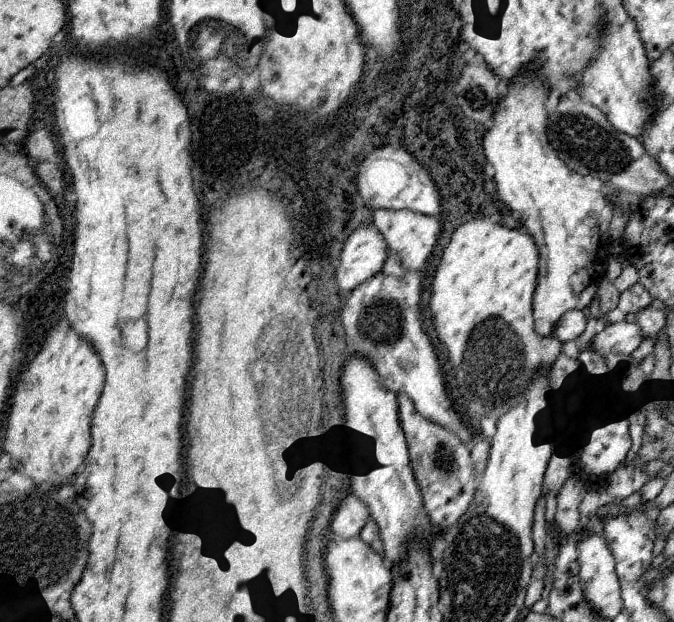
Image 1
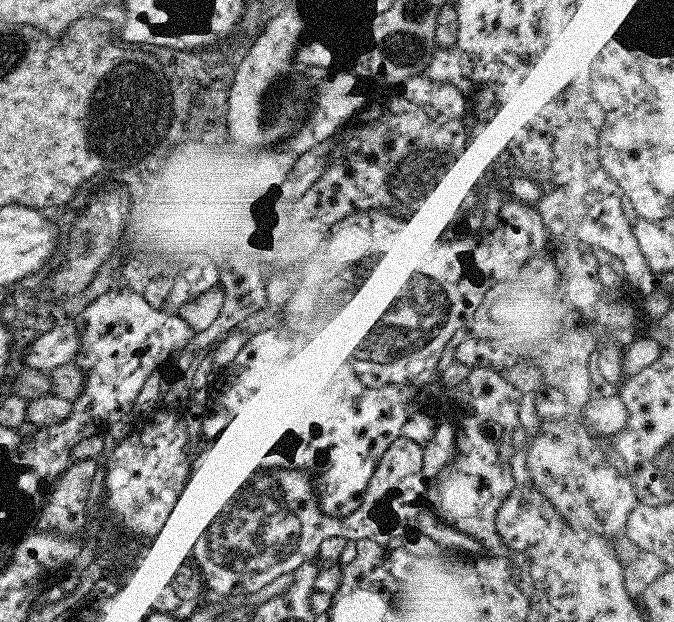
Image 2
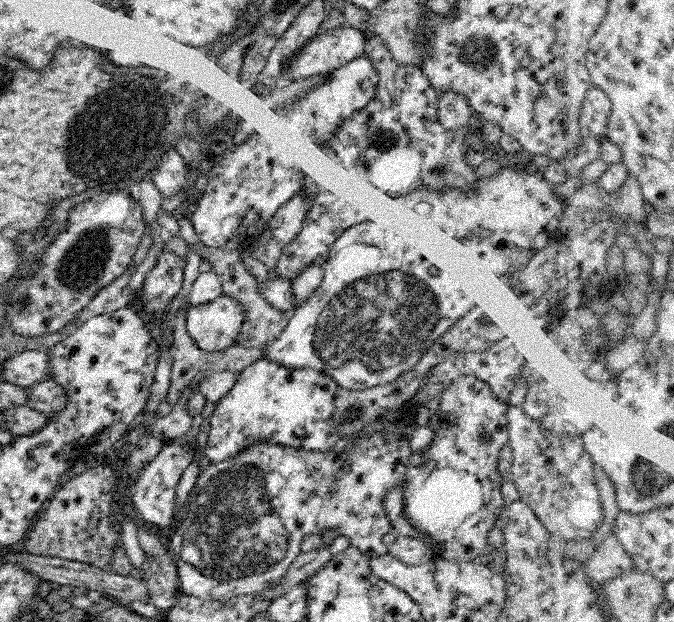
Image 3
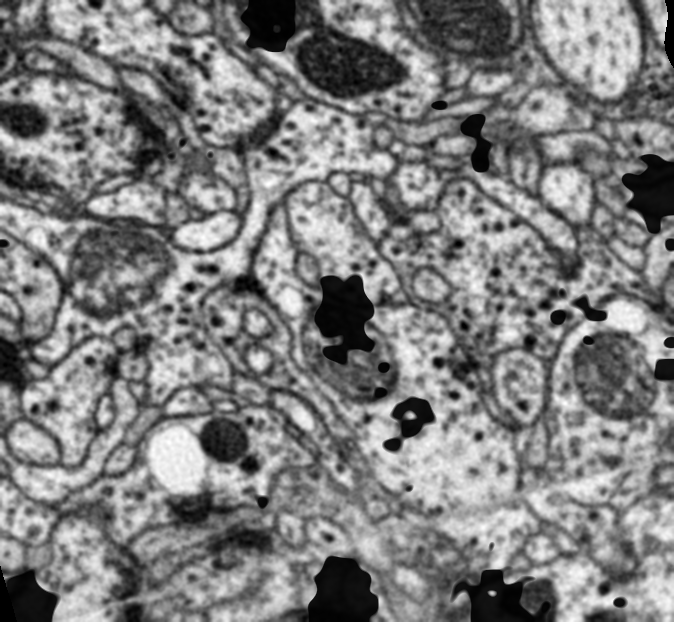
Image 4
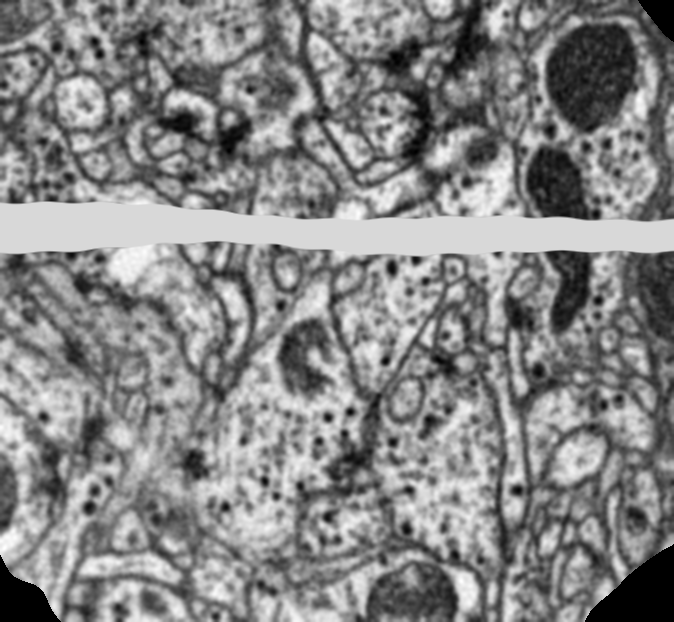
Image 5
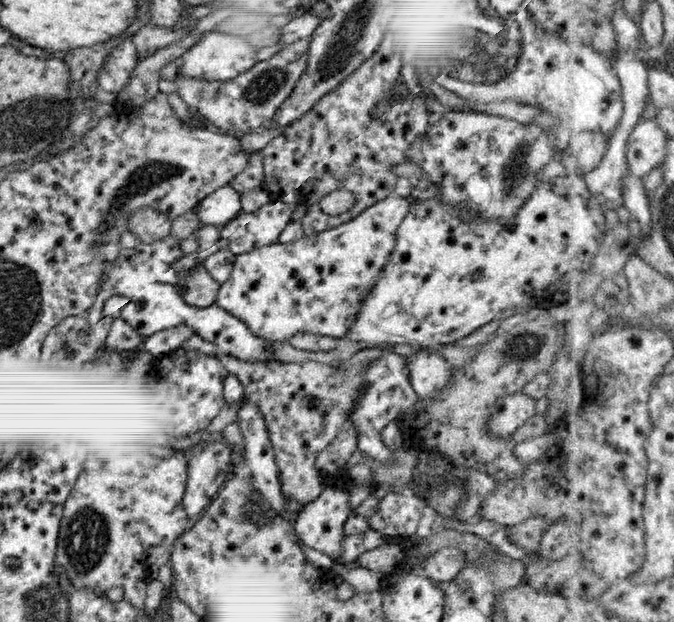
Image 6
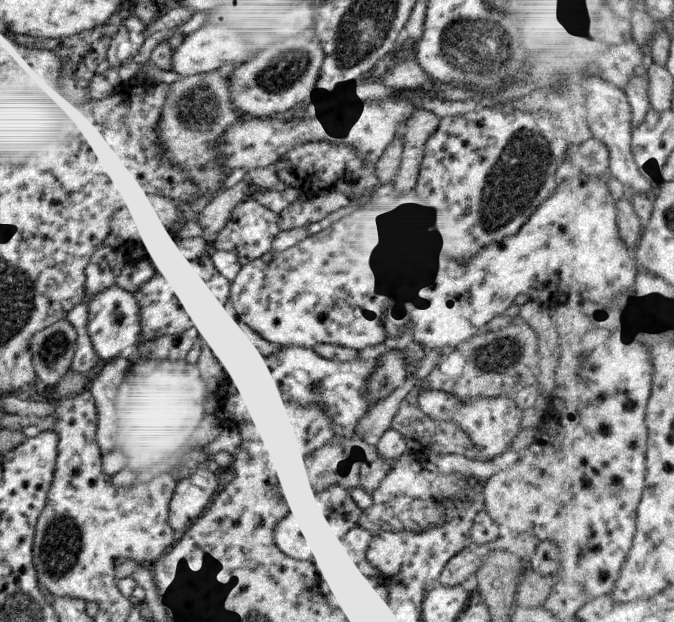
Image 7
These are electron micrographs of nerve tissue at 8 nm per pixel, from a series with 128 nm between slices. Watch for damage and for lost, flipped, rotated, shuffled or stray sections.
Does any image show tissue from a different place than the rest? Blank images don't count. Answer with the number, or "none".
1

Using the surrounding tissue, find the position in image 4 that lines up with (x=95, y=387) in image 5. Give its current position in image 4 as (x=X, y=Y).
(x=280, y=555)

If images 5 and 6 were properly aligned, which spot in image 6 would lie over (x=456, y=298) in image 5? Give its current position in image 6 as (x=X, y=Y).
(x=240, y=243)

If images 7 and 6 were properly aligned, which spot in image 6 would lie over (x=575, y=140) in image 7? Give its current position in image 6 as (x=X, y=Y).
(x=572, y=139)

